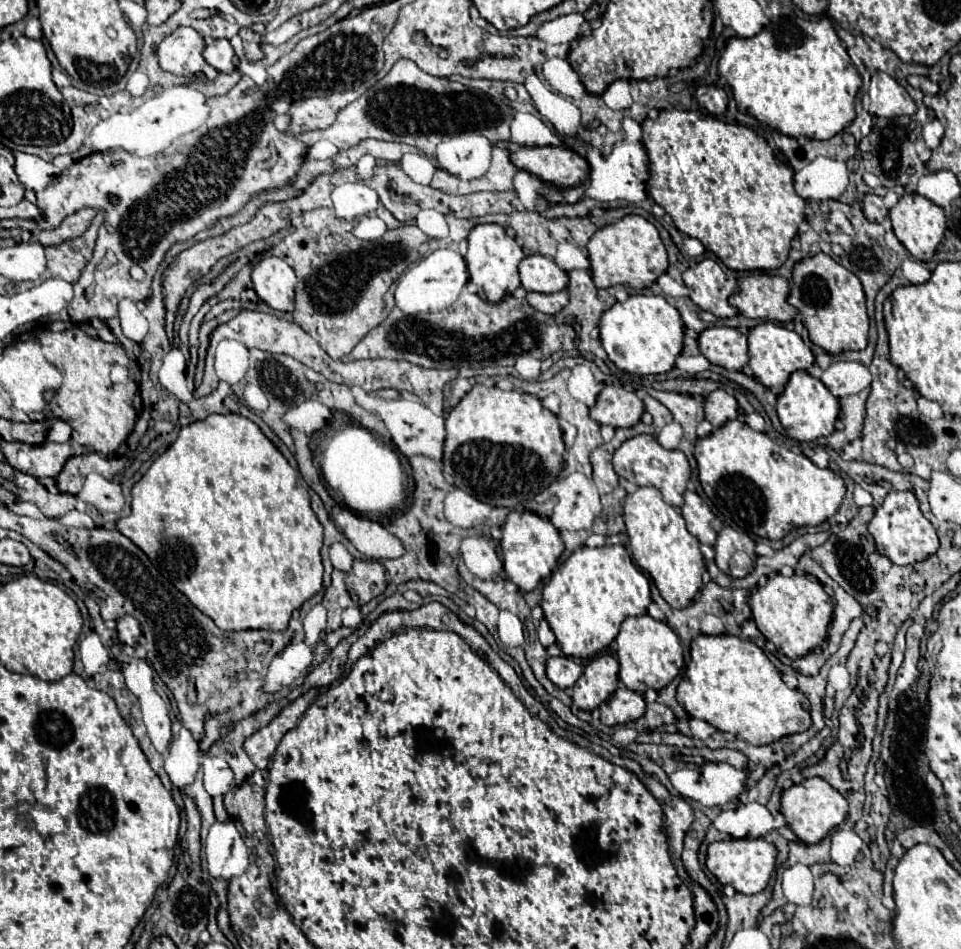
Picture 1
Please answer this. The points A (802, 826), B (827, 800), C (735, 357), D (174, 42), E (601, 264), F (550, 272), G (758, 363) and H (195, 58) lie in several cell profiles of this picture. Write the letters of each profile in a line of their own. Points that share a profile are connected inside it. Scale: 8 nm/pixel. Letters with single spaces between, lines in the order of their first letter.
A B
C
D H
E
F
G

